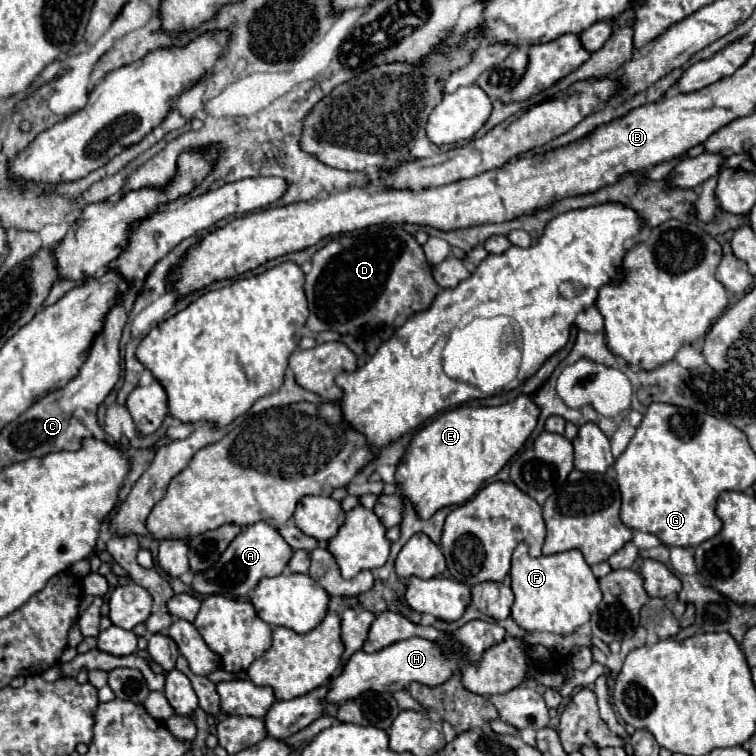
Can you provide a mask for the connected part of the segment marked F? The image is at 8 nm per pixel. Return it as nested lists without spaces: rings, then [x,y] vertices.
[[[519,543],[513,553],[511,565],[511,589],[515,593],[515,603],[511,607],[513,621],[533,633],[549,631],[555,635],[571,635],[577,627],[589,621],[591,613],[601,603],[601,589],[591,573],[591,567],[583,559],[581,551],[571,549],[555,555],[529,557],[527,545]]]

